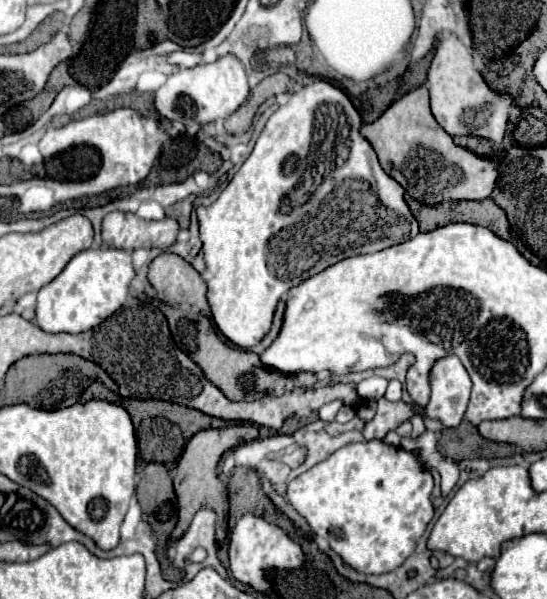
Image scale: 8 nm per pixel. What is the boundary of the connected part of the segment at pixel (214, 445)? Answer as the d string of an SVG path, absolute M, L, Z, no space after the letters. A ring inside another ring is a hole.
M231 425L225 429L205 429L205 431L199 431L197 435L191 437L191 441L185 447L185 453L181 455L181 459L175 467L173 487L175 487L175 495L177 495L179 513L177 513L177 525L171 531L169 541L177 541L183 537L193 515L201 507L215 509L219 513L219 527L223 527L225 517L227 517L227 489L217 477L217 463L225 451L229 451L245 441L253 441L257 437L259 437L259 429L255 425Z

